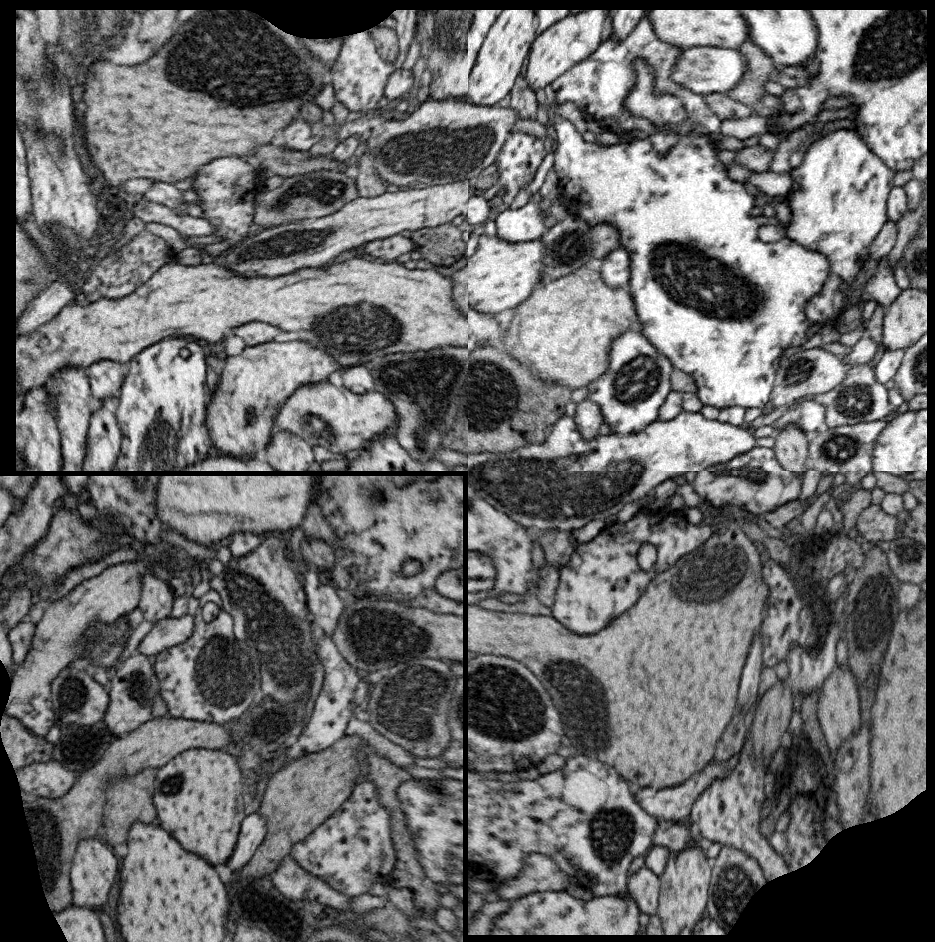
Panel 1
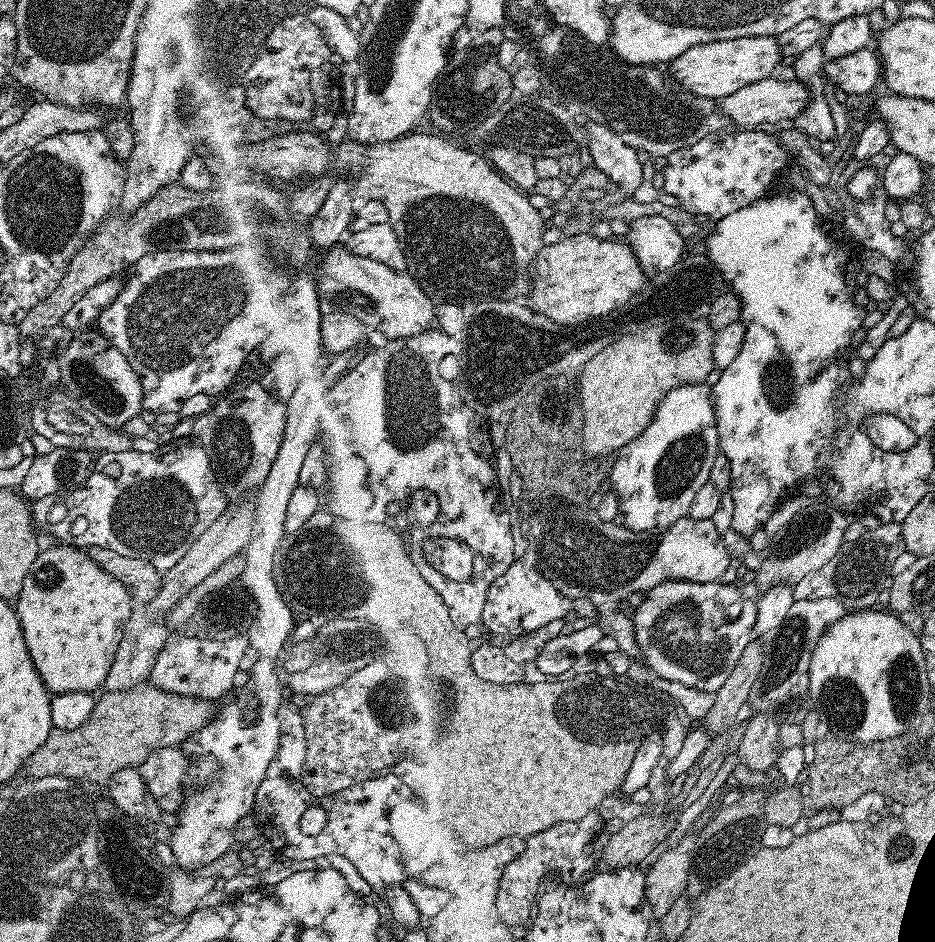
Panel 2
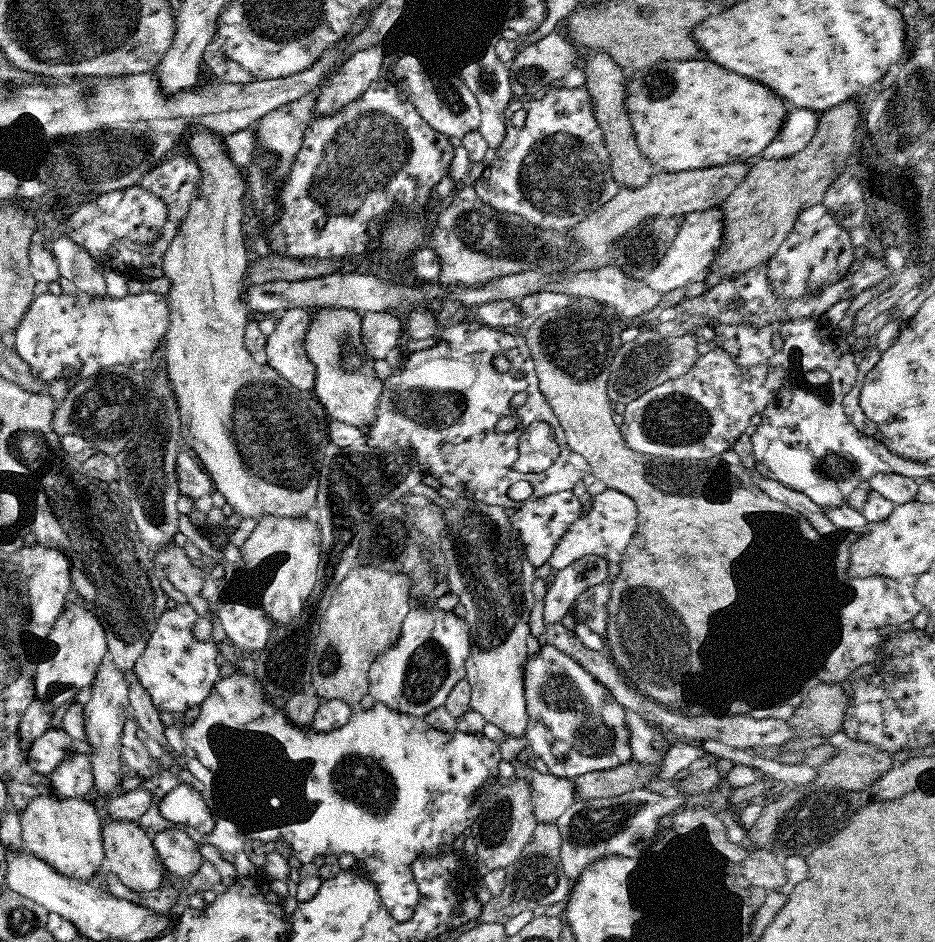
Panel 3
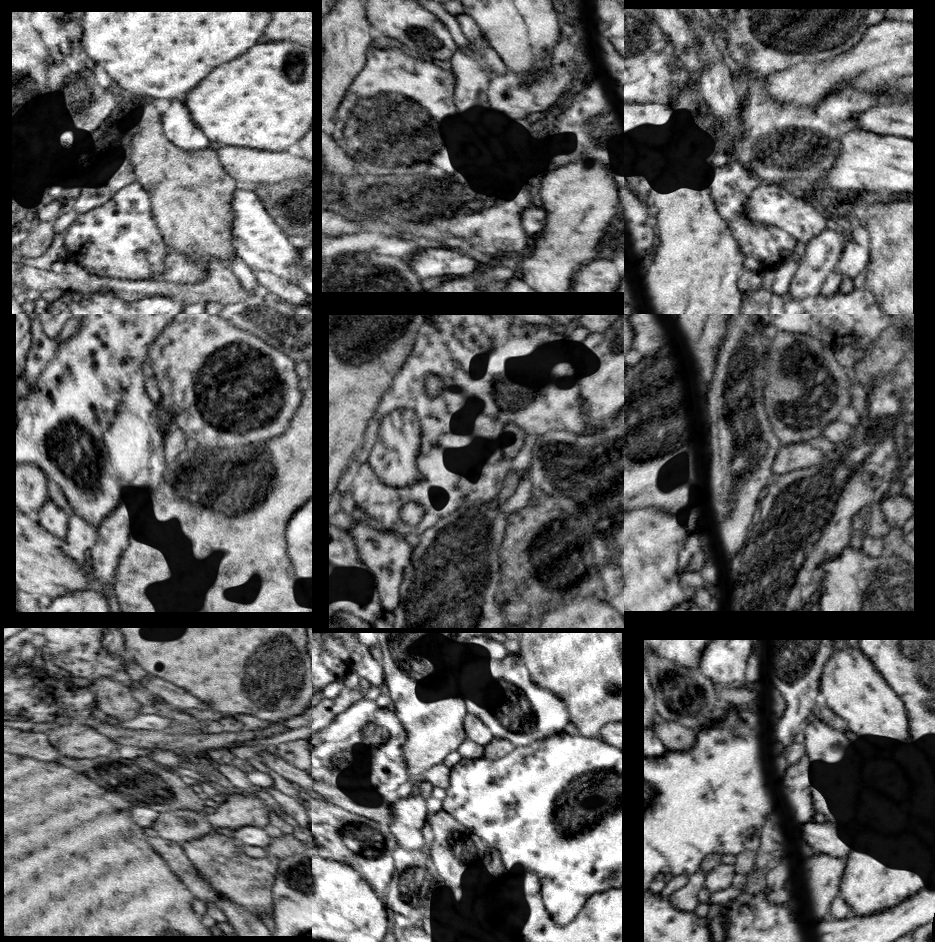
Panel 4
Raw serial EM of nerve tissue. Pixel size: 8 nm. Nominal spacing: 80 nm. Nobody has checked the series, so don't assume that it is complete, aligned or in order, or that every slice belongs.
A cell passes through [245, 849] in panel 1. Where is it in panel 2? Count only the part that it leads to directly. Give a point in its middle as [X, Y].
[71, 711]

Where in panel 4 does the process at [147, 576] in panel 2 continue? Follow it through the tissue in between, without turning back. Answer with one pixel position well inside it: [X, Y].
[345, 34]

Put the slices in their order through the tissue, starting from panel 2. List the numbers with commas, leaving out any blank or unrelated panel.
2, 3, 4, 1

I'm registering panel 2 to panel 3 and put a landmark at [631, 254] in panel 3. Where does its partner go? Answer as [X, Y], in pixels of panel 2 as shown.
[220, 602]

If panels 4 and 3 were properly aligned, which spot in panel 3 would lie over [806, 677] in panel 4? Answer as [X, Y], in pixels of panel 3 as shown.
[117, 642]

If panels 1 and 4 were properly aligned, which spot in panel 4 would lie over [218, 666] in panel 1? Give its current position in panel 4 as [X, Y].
[400, 130]

